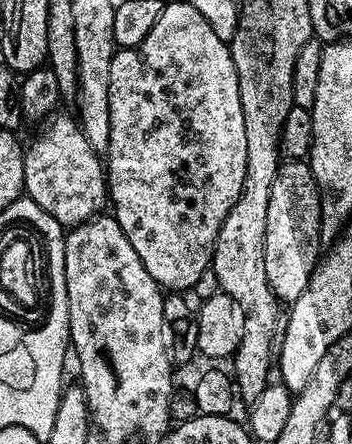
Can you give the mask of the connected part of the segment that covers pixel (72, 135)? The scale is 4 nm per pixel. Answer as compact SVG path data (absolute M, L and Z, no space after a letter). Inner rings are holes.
M54 115L49 118L50 129L46 129L34 142L25 146L26 158L24 159L24 190L25 196L30 197L44 211L51 213L64 227L82 225L99 212L98 209L108 201L108 190L106 187L106 170L104 161L99 154L88 143L86 136L82 134L81 128L73 116L58 117Z

